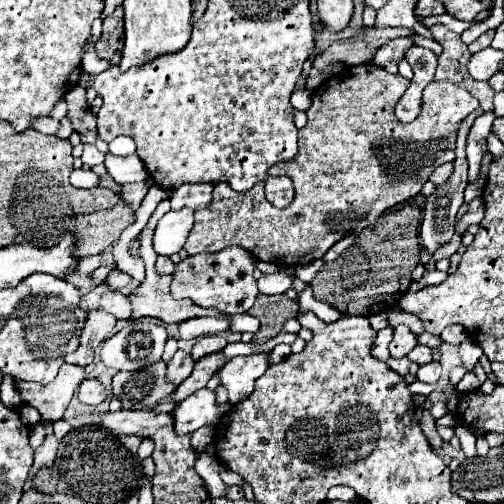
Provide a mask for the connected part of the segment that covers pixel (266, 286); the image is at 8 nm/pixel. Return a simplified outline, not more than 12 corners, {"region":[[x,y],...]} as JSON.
{"region":[[289,273],[261,275],[263,295],[285,293],[293,285]]}

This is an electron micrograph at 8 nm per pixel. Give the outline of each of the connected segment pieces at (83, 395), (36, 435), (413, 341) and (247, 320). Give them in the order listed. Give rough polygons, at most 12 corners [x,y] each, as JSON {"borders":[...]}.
{"borders":[[[85,379],[79,401],[99,405],[107,399],[107,387],[97,379]],[[38,422],[32,426],[29,444],[35,450],[43,443],[46,426]],[[397,325],[389,345],[391,357],[405,357],[417,335]],[[249,313],[231,315],[231,331],[257,333],[261,321]]]}

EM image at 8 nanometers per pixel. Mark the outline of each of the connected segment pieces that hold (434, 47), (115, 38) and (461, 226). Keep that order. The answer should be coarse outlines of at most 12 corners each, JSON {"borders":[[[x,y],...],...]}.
{"borders":[[[413,35],[417,45],[431,49],[441,57],[443,47],[433,39]],[[123,9],[103,21],[103,35],[95,45],[99,57],[121,61]],[[481,197],[469,203],[467,215],[457,223],[457,233],[465,235],[469,225],[484,218],[485,207]]]}

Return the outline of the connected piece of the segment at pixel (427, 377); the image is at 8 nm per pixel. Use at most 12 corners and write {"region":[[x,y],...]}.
{"region":[[439,361],[421,365],[417,379],[437,383],[441,377]]}

